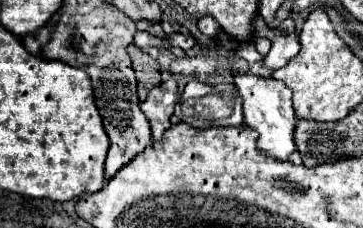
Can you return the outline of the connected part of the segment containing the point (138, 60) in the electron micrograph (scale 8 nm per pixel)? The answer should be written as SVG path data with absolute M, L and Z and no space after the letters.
M136 45L128 47L128 55L132 59L132 67L134 67L136 79L138 79L138 97L140 97L140 101L144 101L148 91L162 81L160 79L160 65L156 59L152 59L148 53L144 53Z

